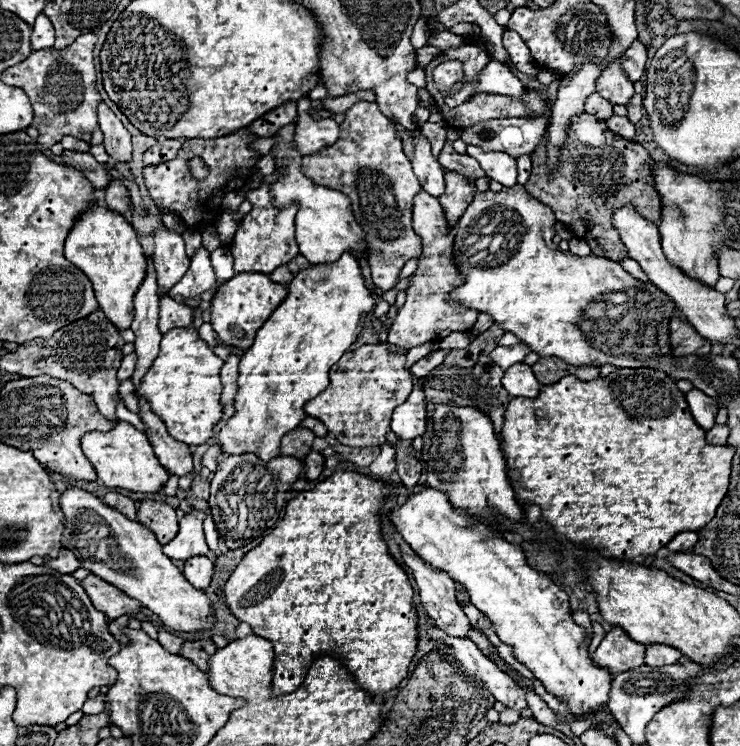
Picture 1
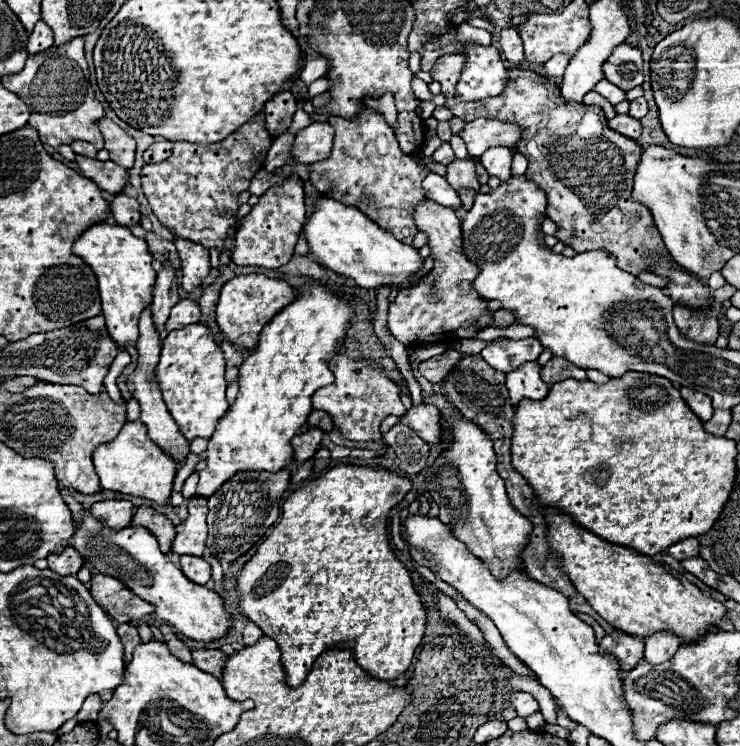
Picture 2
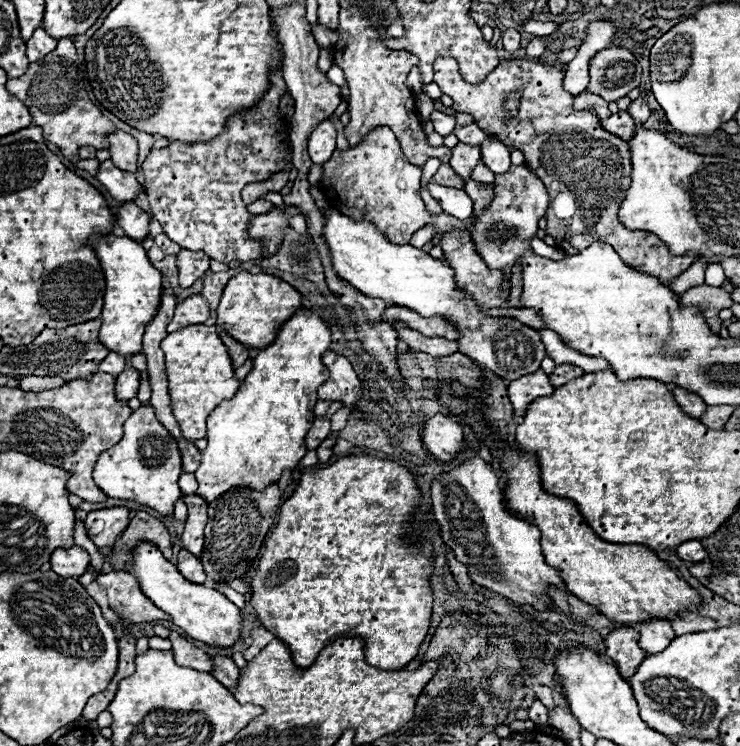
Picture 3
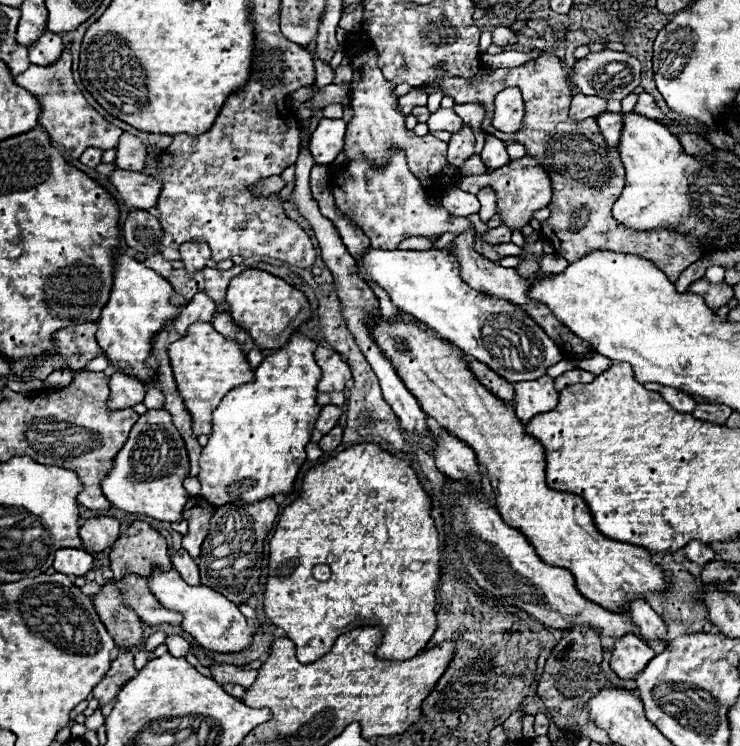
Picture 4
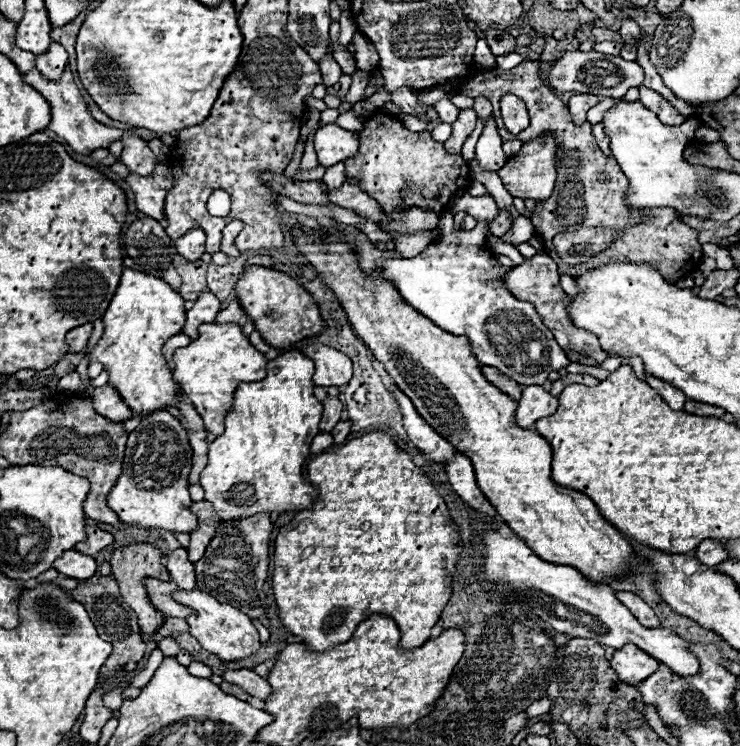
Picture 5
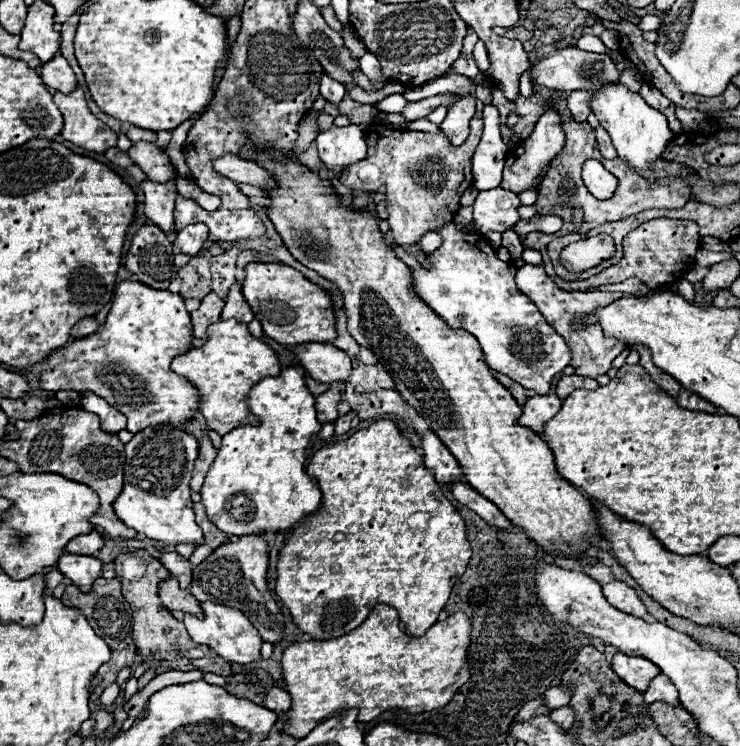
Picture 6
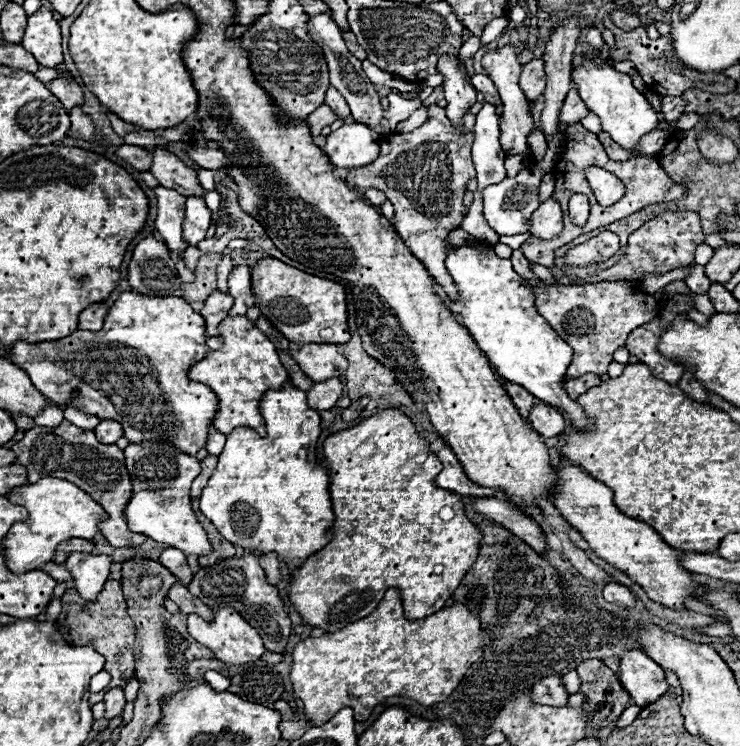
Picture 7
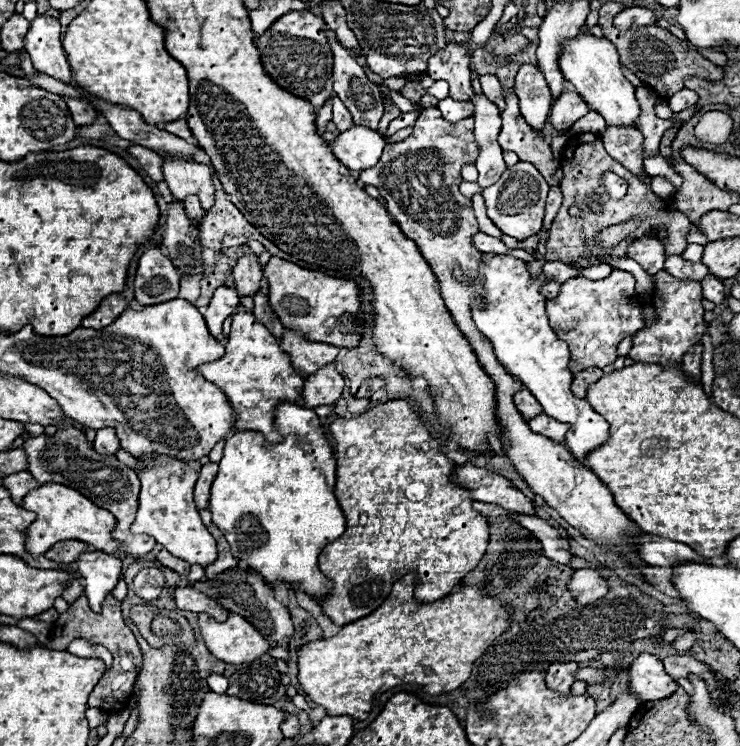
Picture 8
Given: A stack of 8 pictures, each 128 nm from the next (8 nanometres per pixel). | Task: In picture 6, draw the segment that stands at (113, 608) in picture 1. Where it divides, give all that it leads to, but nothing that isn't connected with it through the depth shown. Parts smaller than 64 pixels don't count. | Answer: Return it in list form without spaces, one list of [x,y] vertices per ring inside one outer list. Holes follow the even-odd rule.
[[[176,578],[160,582],[160,600],[168,610],[182,610],[200,616],[200,620],[204,618],[200,602],[190,594],[190,590],[182,590]]]

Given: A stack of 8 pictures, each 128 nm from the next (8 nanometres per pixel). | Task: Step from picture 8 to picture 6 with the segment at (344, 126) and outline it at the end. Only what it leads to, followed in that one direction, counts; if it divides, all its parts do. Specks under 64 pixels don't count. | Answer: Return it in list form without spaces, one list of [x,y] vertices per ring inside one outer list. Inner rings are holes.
[[[324,74],[320,80],[320,96],[330,104],[340,104],[340,100],[346,96],[346,88]]]

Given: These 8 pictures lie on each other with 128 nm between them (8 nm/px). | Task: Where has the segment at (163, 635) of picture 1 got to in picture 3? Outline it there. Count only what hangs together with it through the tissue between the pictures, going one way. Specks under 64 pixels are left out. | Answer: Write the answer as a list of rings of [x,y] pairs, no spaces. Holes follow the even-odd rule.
[[[170,632],[168,640],[172,642],[172,652],[174,652],[178,664],[196,668],[200,672],[212,672],[214,670],[212,656],[206,654],[204,650],[196,648],[192,642],[188,642],[186,638],[182,638],[178,632]]]

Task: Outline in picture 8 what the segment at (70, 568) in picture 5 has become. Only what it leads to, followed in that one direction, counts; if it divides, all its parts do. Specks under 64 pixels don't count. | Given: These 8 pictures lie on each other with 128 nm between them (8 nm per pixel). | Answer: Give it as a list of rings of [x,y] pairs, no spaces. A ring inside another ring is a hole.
[[[100,550],[84,552],[84,556],[76,560],[76,568],[82,574],[84,594],[90,600],[90,608],[94,612],[100,612],[106,596],[120,580],[122,560],[114,554],[104,554]]]

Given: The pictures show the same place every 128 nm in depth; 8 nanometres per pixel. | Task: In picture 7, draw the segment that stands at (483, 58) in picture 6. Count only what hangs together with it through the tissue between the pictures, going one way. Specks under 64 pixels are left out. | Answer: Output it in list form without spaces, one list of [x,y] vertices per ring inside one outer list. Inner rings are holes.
[[[504,16],[492,20],[492,22],[484,28],[484,32],[482,32],[482,46],[488,44],[488,42],[492,42],[492,40],[496,40],[496,38],[504,32],[504,28],[506,28],[506,20],[504,20]]]

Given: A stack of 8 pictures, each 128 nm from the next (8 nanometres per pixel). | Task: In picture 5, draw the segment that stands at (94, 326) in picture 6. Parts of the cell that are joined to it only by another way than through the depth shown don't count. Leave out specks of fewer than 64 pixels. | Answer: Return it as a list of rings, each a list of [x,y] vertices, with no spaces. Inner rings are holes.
[[[90,322],[84,324],[84,326],[72,328],[72,330],[66,334],[66,342],[68,342],[70,350],[76,352],[76,354],[80,354],[80,352],[86,348],[86,342],[88,342],[90,334],[92,334],[92,324],[90,324]]]

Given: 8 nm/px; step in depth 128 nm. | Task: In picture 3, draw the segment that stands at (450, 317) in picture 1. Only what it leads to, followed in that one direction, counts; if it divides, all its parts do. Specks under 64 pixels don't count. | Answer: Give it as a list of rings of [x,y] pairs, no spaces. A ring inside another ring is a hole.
[[[454,230],[454,232],[448,232],[446,236],[442,236],[440,240],[440,246],[444,250],[444,260],[456,270],[456,282],[458,286],[472,294],[474,300],[480,304],[480,308],[486,308],[486,310],[494,310],[494,308],[500,308],[506,312],[506,316],[512,316],[512,318],[518,318],[520,322],[524,324],[530,324],[530,328],[536,328],[536,330],[544,330],[544,320],[542,316],[532,310],[532,308],[512,308],[508,304],[508,298],[510,298],[510,292],[504,292],[504,282],[506,282],[506,274],[504,272],[496,272],[496,270],[490,270],[484,260],[480,260],[478,252],[476,252],[476,246],[470,238],[470,232],[460,232],[460,230]],[[390,306],[384,312],[384,320],[388,320],[390,324],[394,324],[394,320],[402,320],[406,322],[412,330],[428,336],[428,338],[446,338],[446,340],[456,340],[458,332],[450,328],[450,324],[446,320],[440,318],[422,318],[412,310],[400,308],[400,306]]]

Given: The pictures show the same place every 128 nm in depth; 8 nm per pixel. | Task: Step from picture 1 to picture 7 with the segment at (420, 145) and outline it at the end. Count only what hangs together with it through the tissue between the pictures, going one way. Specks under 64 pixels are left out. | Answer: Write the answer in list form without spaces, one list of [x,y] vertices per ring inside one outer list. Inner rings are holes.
[[[558,132],[556,136],[550,138],[548,150],[546,150],[546,156],[544,156],[542,162],[534,162],[532,166],[524,168],[518,176],[506,178],[500,184],[492,184],[492,186],[486,186],[482,190],[484,218],[494,228],[494,232],[498,232],[500,236],[514,236],[514,234],[524,234],[524,232],[530,230],[530,218],[532,218],[534,210],[540,206],[540,196],[538,196],[540,194],[540,190],[538,190],[540,180],[546,172],[552,172],[554,164],[560,158],[560,152],[564,150],[564,144],[566,144],[566,134]]]

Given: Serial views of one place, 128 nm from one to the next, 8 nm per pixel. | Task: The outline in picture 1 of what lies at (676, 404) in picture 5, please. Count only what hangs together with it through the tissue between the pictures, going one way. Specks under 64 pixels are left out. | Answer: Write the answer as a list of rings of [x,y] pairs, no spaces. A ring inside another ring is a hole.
[[[690,390],[686,392],[686,400],[688,400],[688,406],[690,406],[690,412],[696,420],[696,424],[704,430],[712,428],[712,424],[716,422],[716,400],[712,400],[710,396],[706,396],[704,392],[700,390]]]

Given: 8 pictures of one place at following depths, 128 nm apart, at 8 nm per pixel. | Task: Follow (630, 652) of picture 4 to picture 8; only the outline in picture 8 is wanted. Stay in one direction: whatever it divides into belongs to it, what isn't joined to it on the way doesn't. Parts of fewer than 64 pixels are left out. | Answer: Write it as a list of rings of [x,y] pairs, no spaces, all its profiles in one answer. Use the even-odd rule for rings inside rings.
[[[640,652],[640,656],[632,662],[628,686],[644,702],[668,698],[680,688],[676,680],[670,674],[666,674],[662,660],[650,652]]]

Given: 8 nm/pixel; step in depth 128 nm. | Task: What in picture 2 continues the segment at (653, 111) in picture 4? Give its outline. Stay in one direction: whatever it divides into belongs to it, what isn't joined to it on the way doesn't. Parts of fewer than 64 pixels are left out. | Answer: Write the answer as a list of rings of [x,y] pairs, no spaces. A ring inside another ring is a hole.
[[[644,98],[632,100],[632,102],[630,102],[630,112],[628,112],[628,114],[630,114],[630,116],[636,116],[636,120],[644,118],[644,116],[648,114],[648,104],[646,104],[646,100],[644,100]]]

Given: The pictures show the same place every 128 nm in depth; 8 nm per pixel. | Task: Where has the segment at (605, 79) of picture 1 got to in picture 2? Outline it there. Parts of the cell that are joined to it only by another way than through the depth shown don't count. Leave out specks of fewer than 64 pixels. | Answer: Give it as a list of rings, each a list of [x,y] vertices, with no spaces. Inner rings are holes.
[[[602,80],[602,82],[598,84],[598,92],[600,92],[606,100],[612,102],[612,106],[616,106],[616,104],[622,102],[622,100],[626,100],[626,92],[620,90],[620,88],[616,88],[614,84],[608,84],[606,80]]]

